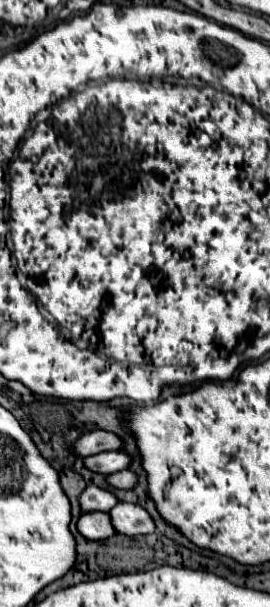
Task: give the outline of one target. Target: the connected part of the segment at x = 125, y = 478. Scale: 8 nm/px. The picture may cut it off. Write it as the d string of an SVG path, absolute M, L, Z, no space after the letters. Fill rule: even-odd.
M121 470L121 472L113 472L105 478L111 486L115 488L133 488L137 484L137 476L129 470Z

